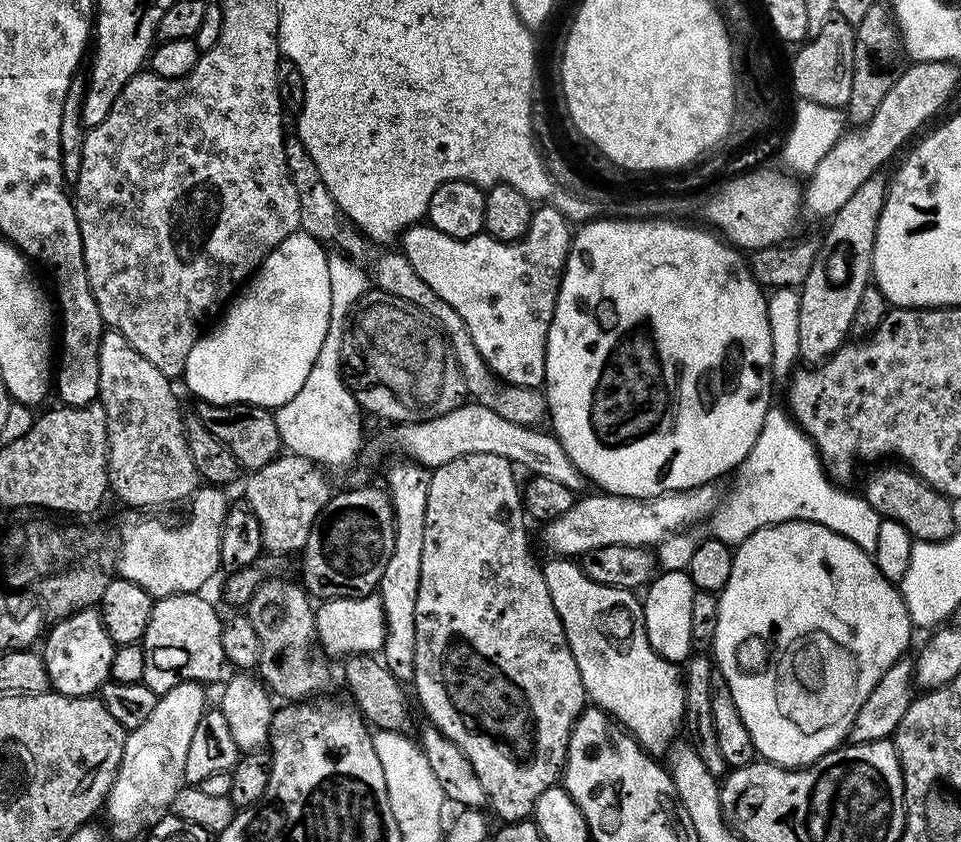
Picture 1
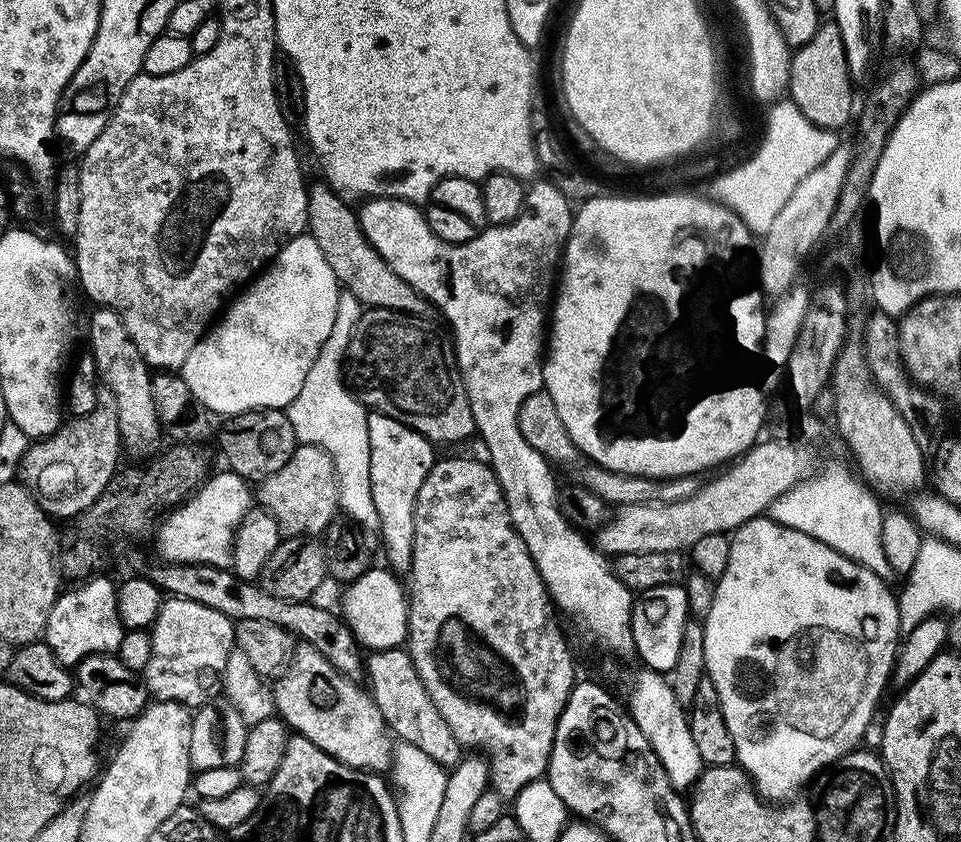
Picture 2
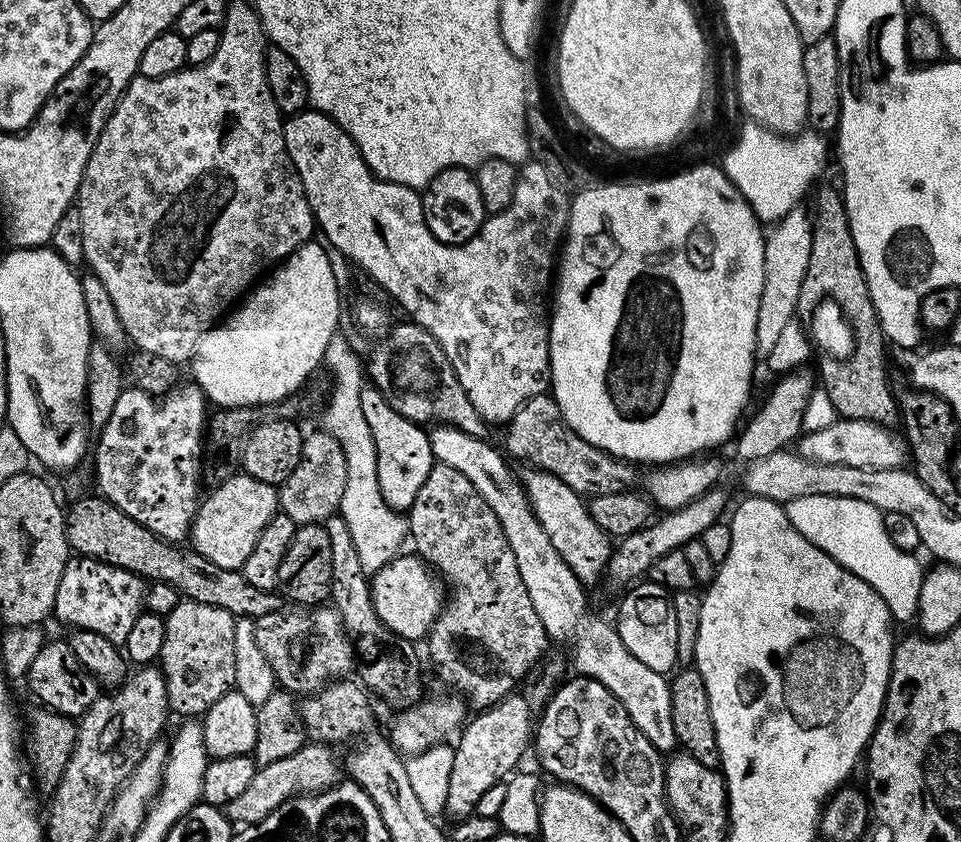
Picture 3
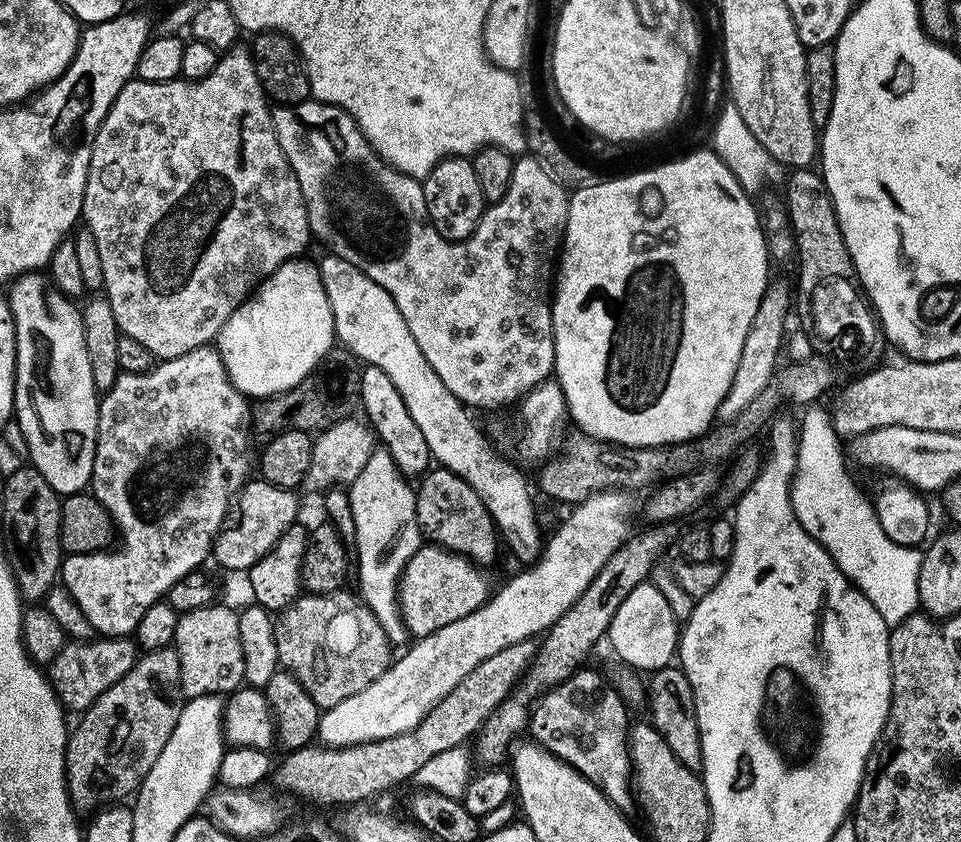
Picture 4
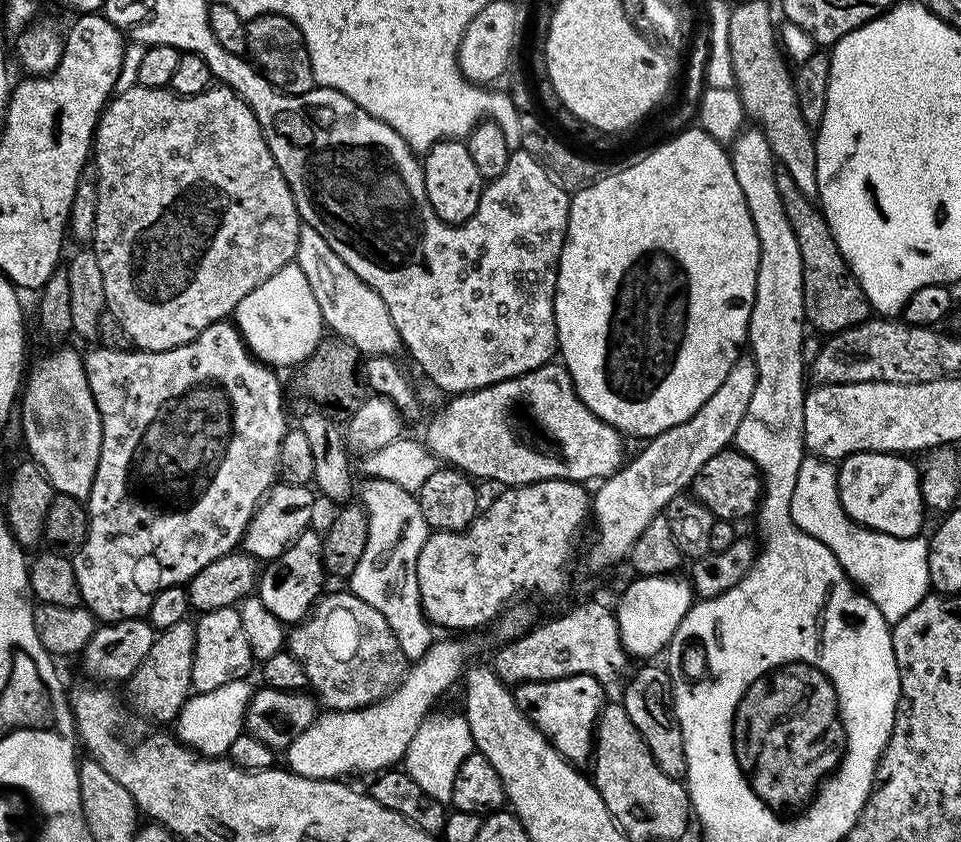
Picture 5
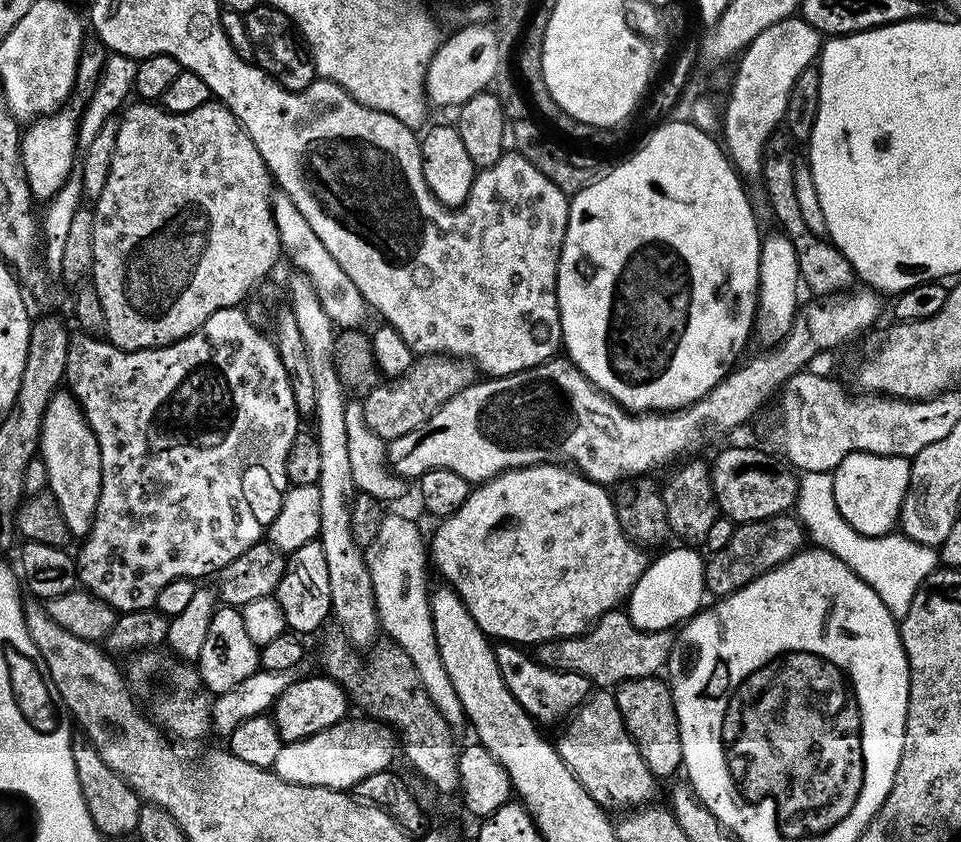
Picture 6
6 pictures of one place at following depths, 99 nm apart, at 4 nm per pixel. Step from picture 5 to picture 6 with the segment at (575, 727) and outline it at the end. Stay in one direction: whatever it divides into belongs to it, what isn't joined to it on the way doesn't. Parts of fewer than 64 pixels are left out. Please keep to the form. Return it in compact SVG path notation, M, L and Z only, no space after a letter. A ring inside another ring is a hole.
M500 642L495 645L498 670L502 670L502 678L514 694L514 698L528 711L529 716L541 725L552 724L555 720L563 721L573 710L580 707L588 699L594 685L582 674L573 672L559 672L553 668L537 662L528 656L519 644Z

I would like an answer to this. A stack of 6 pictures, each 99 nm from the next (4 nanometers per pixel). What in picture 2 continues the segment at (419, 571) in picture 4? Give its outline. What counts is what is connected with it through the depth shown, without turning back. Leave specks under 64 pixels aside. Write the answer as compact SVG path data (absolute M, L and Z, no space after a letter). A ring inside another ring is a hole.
M372 566L343 589L344 622L355 634L357 643L365 649L381 652L387 648L401 647L407 641L410 596L405 585L404 588L400 585L400 580L401 577L387 567Z

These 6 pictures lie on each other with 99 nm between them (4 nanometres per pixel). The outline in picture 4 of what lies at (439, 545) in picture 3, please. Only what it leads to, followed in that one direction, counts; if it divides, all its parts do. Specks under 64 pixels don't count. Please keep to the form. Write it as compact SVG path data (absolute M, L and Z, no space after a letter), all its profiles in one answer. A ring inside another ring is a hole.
M439 466L433 467L431 470L423 473L420 482L420 488L418 484L415 493L416 521L421 533L431 543L439 544L440 547L447 548L450 552L459 552L461 556L467 556L477 566L494 563L496 560L496 540L498 544L496 524L492 521L492 516L486 510L482 498L478 498L478 494L474 494L472 487L462 478L458 478L458 474L454 474L450 470Z

